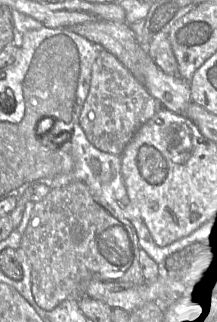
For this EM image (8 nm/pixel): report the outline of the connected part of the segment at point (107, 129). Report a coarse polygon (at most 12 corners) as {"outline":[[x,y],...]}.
{"outline":[[107,50],[79,124],[121,155],[159,102]]}

